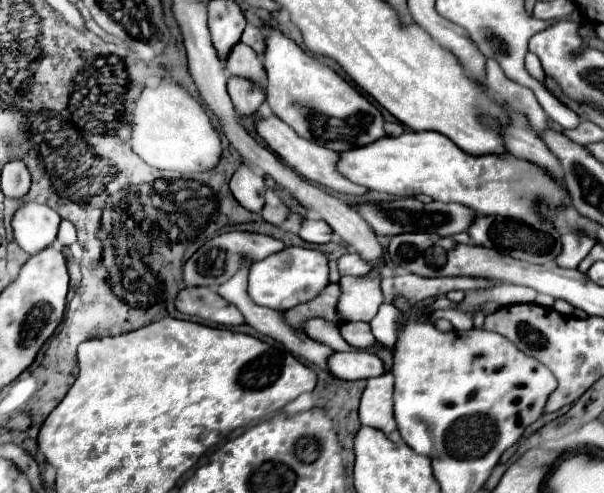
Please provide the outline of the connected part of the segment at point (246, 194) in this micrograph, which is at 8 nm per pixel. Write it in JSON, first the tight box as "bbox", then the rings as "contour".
{"bbox":[230,163,266,213],"contour":[[[242,163],[240,167],[236,167],[236,173],[230,177],[230,189],[236,201],[244,209],[254,213],[262,211],[266,183],[264,183],[264,177],[254,173],[248,163]]]}

